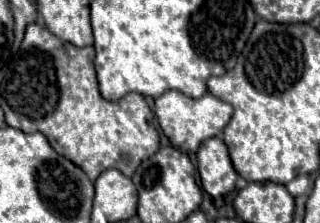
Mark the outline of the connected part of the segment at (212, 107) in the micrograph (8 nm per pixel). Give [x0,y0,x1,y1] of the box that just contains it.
[154,89,232,151]

